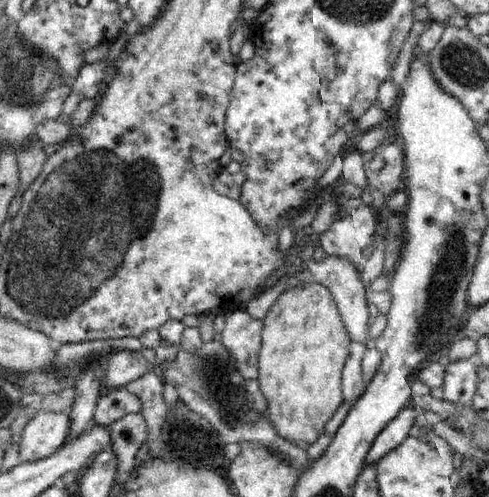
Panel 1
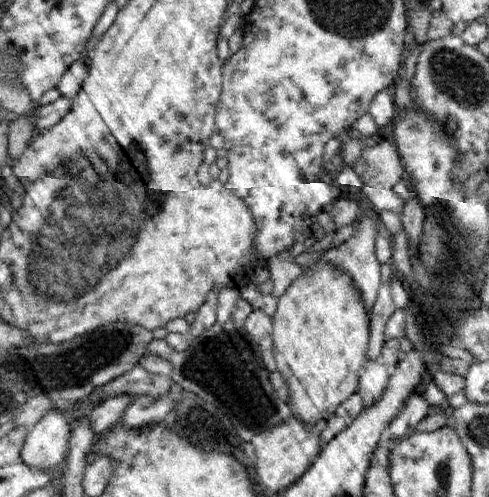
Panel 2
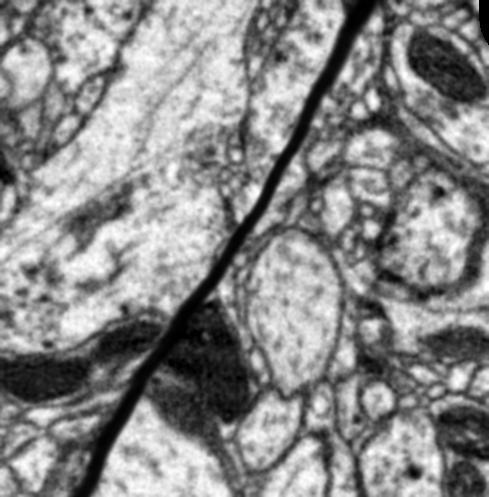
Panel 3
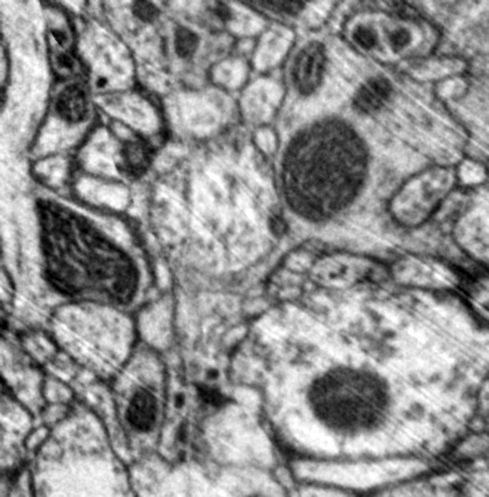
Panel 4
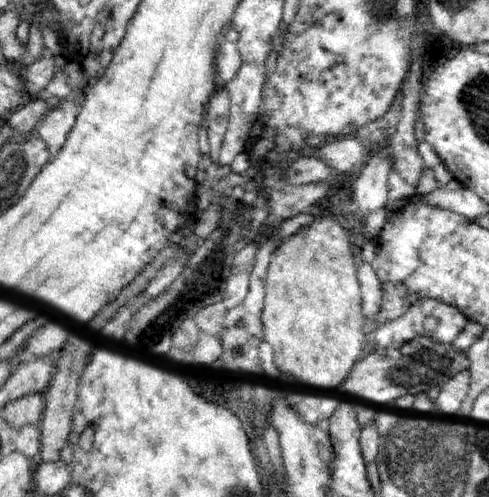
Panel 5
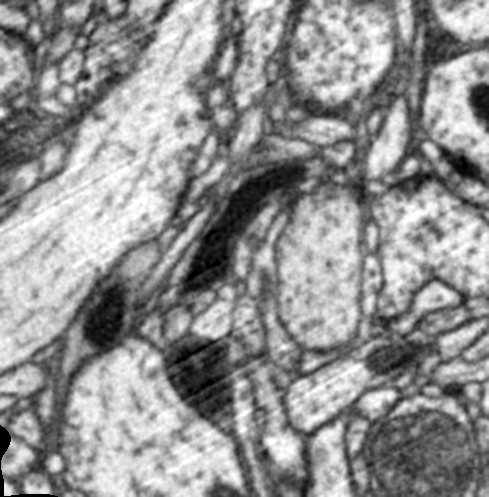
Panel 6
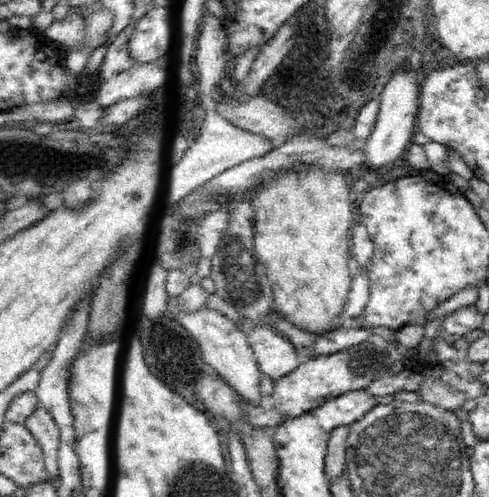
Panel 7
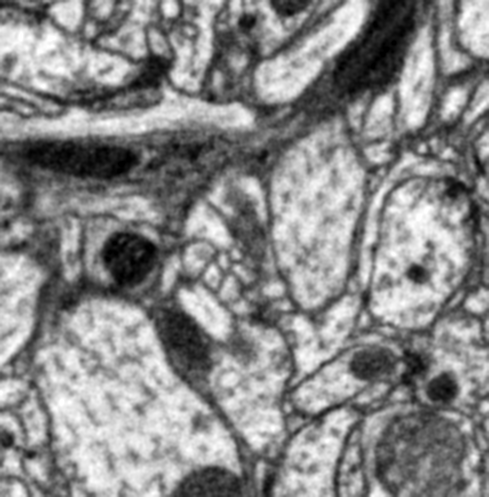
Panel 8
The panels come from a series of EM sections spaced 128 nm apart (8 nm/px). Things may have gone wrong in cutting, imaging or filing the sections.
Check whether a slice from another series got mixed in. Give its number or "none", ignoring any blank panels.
4

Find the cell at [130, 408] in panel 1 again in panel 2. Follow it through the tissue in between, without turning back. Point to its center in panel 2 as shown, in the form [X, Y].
[109, 412]

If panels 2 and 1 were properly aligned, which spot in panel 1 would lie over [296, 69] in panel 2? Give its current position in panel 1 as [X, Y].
[311, 79]

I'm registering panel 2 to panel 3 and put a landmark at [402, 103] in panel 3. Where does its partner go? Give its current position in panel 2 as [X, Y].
[414, 119]

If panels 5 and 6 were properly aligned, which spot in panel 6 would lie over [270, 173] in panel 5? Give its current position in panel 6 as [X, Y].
[277, 157]

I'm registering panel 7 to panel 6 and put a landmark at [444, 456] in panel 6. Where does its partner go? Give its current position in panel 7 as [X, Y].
[432, 460]

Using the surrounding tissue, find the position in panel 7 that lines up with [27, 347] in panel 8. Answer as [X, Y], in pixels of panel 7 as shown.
[38, 349]

